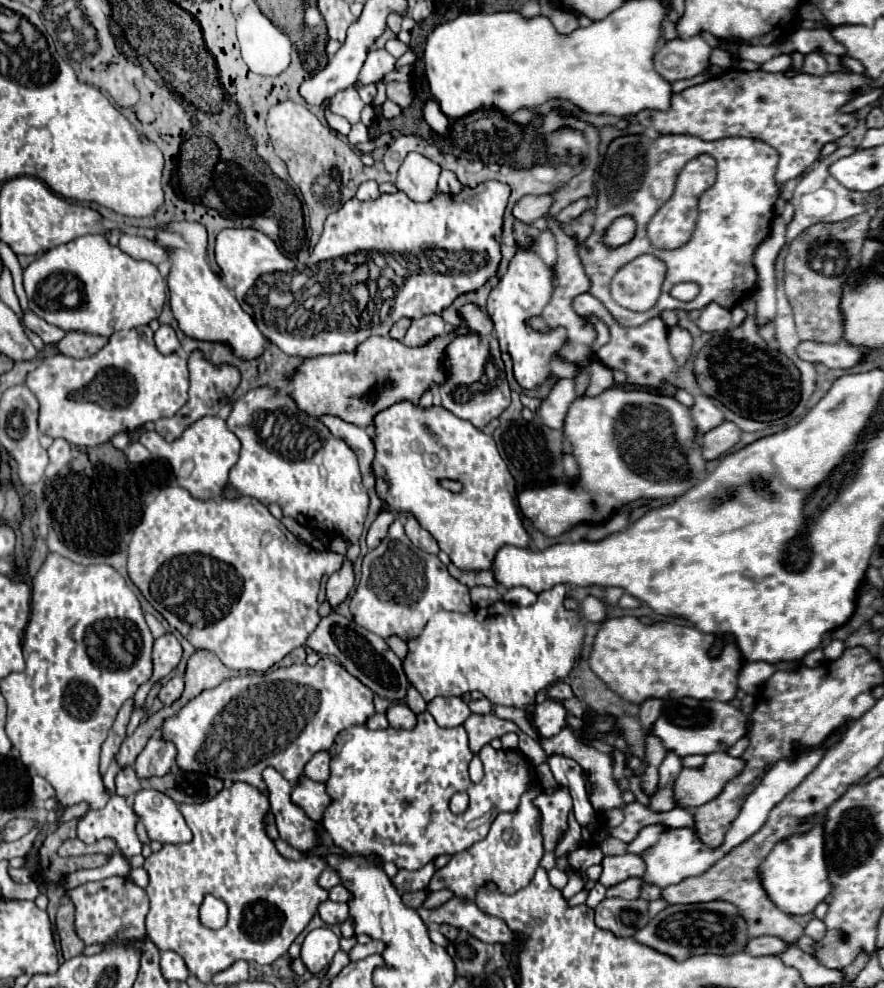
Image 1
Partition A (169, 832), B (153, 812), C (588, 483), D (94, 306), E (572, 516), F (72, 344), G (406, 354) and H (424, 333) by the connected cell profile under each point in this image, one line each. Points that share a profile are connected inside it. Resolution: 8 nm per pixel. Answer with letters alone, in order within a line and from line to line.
A B
C E
D
F
G
H

